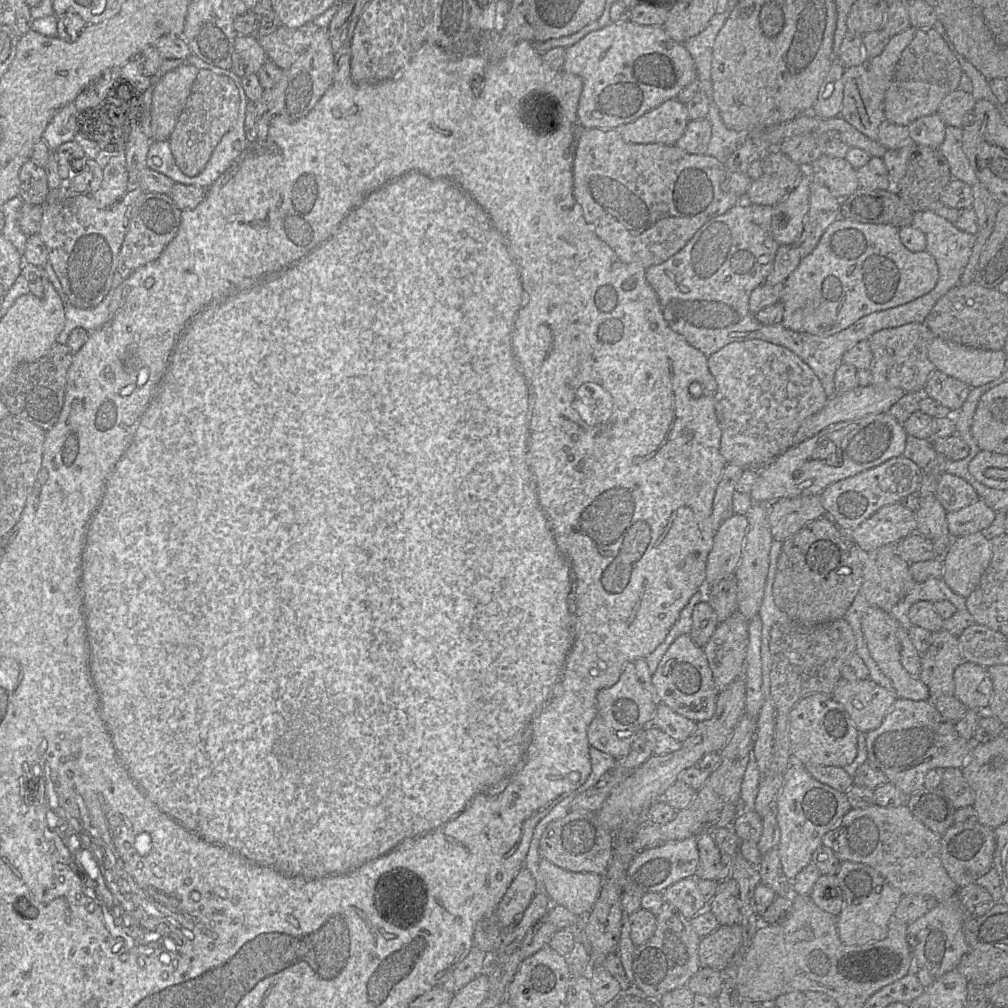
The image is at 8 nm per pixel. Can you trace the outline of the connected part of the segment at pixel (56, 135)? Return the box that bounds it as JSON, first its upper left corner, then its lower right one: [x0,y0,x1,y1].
[42,102,77,151]

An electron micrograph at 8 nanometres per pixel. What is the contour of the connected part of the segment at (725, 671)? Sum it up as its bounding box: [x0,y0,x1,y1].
[703,611,749,691]

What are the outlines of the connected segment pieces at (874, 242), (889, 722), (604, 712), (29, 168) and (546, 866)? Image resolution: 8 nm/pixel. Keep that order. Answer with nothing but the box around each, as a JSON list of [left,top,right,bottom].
[[781,218,938,336],[866,698,975,796],[588,662,656,759],[19,159,49,203],[539,859,602,917]]

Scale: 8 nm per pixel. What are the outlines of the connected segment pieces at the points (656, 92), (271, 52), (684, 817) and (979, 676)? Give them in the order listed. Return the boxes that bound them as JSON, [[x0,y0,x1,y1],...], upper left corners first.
[[562,21,696,130],[257,22,319,70],[632,714,755,852],[954,661,993,711]]

